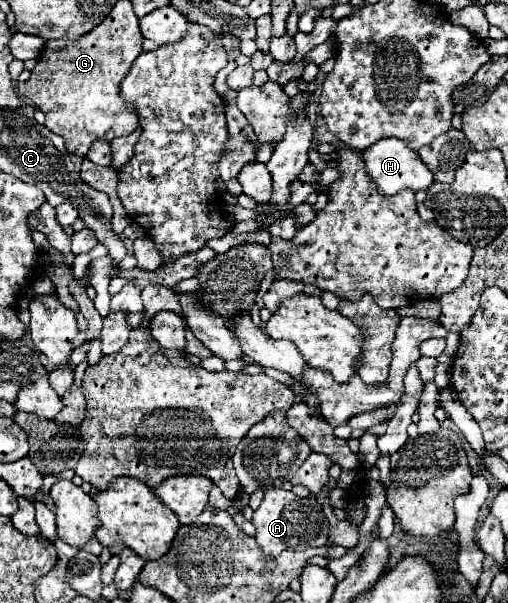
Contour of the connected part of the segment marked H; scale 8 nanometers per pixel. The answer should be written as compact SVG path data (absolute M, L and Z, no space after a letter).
M395 137L371 145L367 151L363 151L363 161L365 161L367 175L375 181L379 193L383 195L397 195L403 189L413 189L413 191L429 189L429 185L433 183L433 175L427 169L427 165L419 159L417 151L407 149L407 145Z

